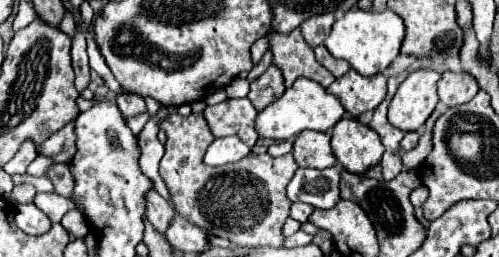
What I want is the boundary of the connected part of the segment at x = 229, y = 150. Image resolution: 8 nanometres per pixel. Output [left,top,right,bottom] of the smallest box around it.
[204,137,250,167]

